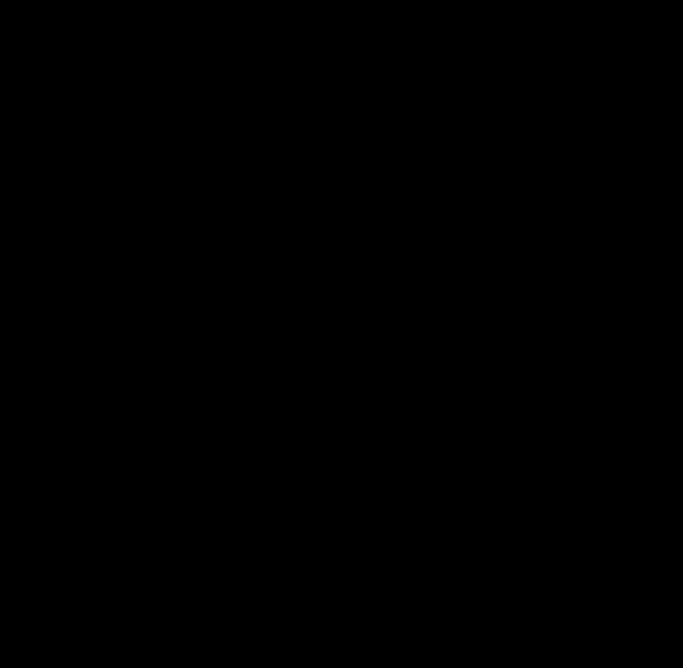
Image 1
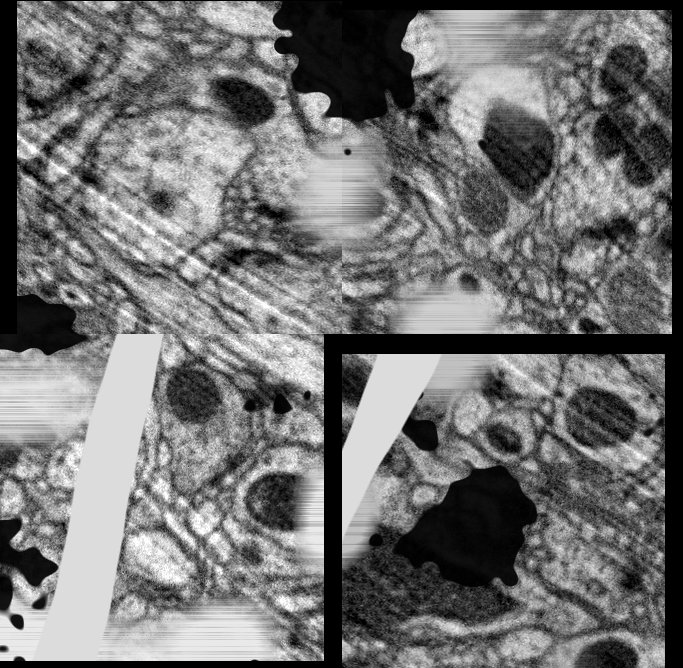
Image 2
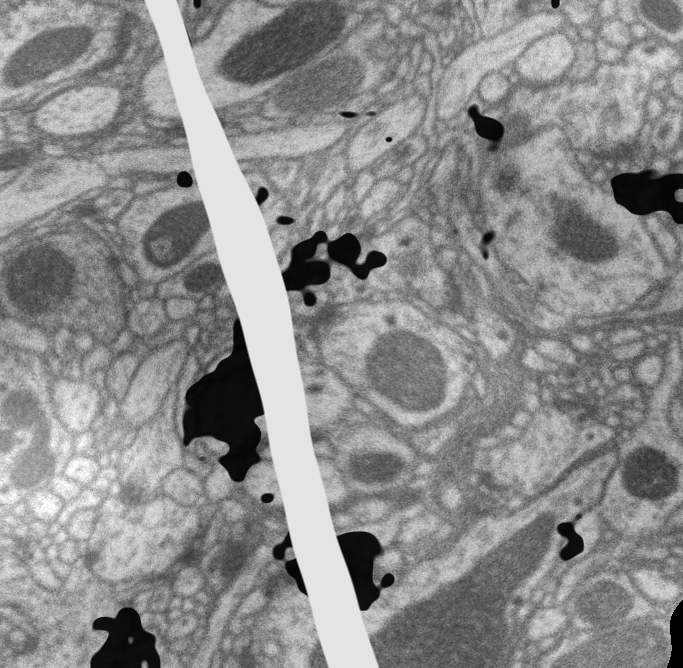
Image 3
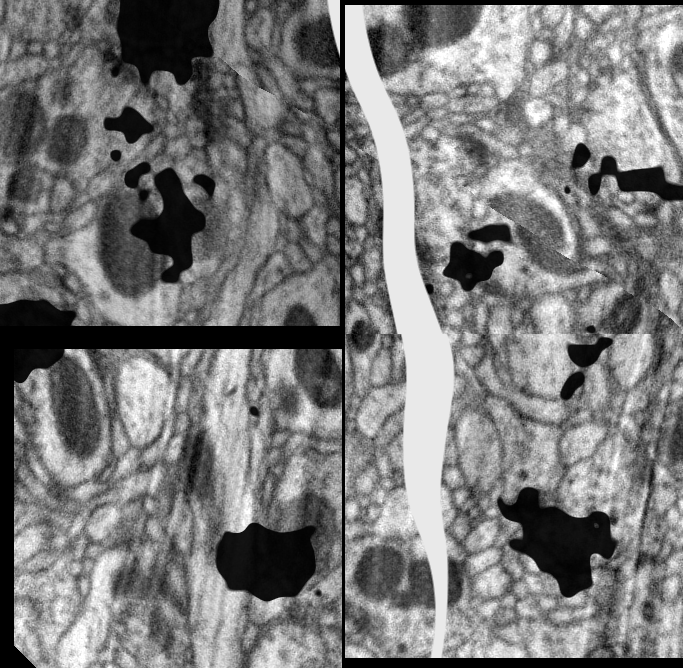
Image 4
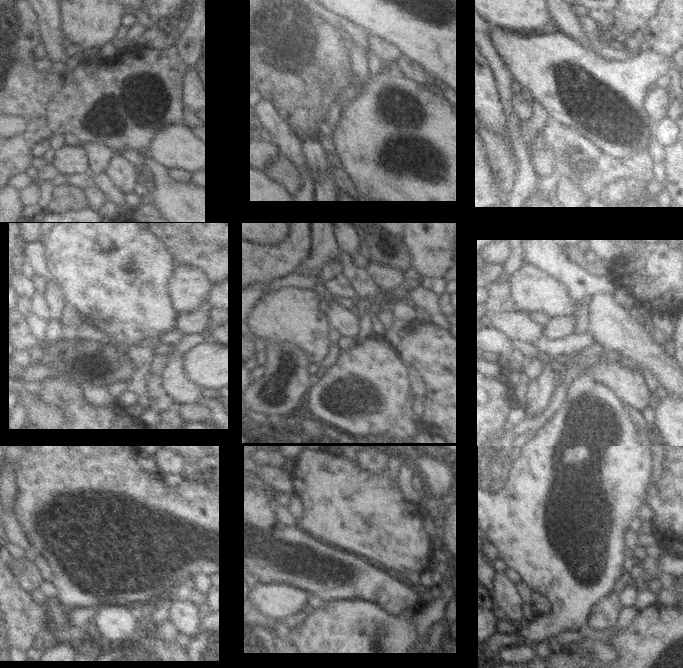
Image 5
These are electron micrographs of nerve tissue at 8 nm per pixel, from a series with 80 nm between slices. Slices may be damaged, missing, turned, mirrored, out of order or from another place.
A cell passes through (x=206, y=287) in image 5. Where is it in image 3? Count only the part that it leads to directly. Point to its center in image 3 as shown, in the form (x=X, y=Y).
(x=182, y=483)

